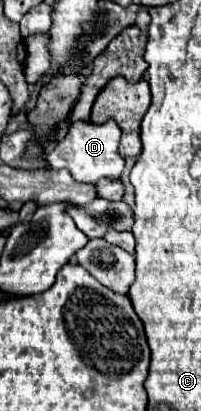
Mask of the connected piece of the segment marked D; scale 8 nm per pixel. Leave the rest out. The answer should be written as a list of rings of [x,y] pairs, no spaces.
[[[108,120],[106,124],[90,124],[90,122],[74,122],[68,130],[66,138],[54,146],[54,150],[46,156],[50,168],[66,168],[76,182],[96,184],[100,178],[120,178],[124,170],[124,158],[118,154],[120,128],[116,122]]]

